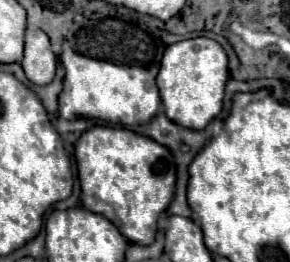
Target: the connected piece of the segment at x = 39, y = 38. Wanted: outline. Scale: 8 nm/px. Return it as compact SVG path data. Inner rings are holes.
M30 28L26 30L26 48L24 48L24 60L22 68L32 84L50 84L56 72L56 56L50 48L48 36L38 30Z

